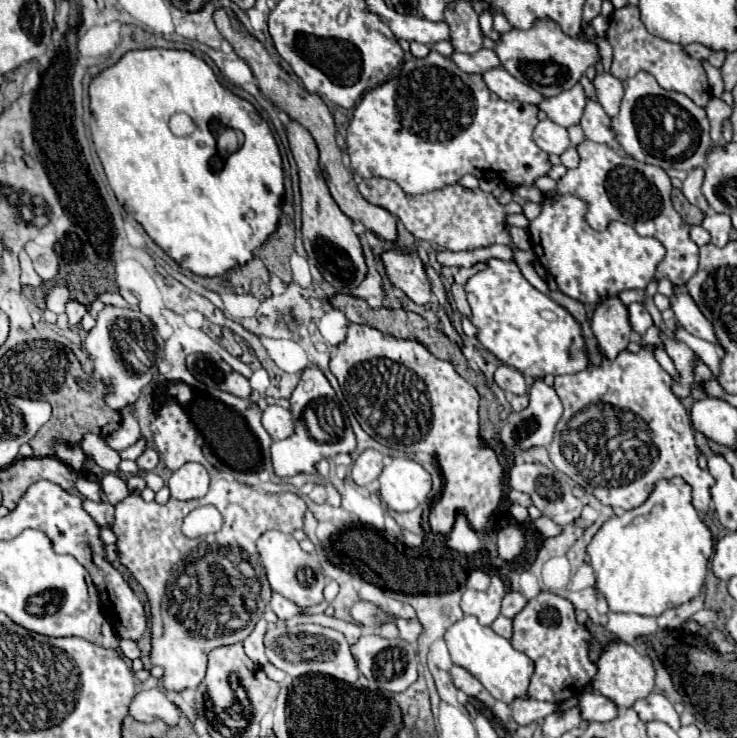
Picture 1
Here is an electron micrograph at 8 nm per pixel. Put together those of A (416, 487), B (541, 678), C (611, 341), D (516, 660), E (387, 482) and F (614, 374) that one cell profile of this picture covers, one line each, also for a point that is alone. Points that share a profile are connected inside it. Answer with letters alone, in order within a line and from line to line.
A E
B
C
D
F

